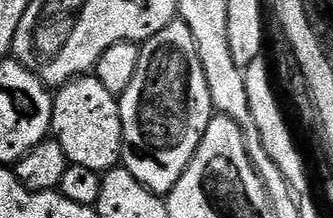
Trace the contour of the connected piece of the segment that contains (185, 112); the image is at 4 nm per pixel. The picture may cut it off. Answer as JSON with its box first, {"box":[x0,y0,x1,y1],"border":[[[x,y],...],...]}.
{"box":[119,20,214,197],"border":[[[172,20],[166,29],[154,33],[154,37],[139,44],[138,69],[134,69],[134,81],[119,96],[120,116],[122,117],[122,137],[124,147],[120,150],[122,165],[141,185],[161,197],[182,177],[190,165],[194,153],[204,136],[206,125],[211,121],[214,108],[206,77],[202,73],[202,61],[198,61],[198,49],[194,45],[194,33],[180,20]]]}

